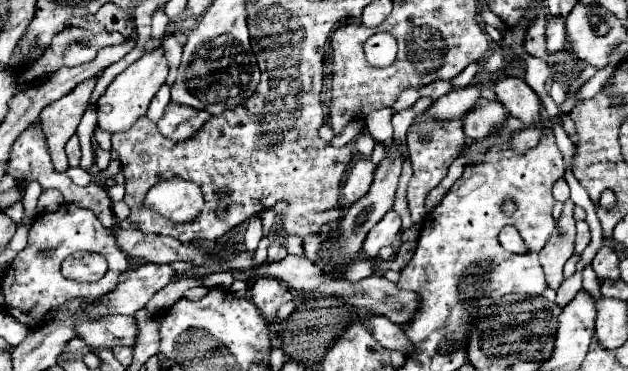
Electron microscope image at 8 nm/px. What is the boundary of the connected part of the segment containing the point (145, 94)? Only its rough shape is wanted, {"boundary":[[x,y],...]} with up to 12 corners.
{"boundary":[[162,47],[142,55],[98,101],[98,127],[130,129],[168,77]]}

